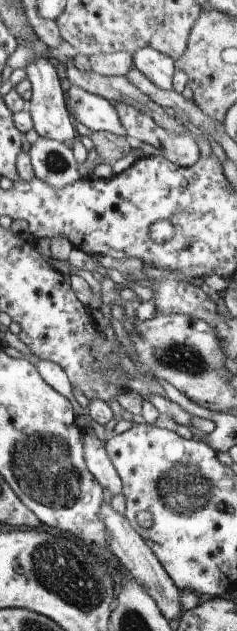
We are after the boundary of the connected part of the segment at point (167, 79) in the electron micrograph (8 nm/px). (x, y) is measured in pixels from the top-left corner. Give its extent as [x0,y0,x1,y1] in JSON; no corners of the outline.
[132,46,174,90]

